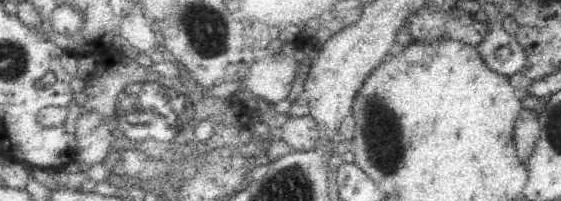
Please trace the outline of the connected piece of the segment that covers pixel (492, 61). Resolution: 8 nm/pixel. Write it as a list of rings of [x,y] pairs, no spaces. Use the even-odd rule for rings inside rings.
[[[500,20],[492,22],[492,26],[489,27],[490,30],[486,33],[484,40],[477,45],[478,54],[492,72],[510,77],[512,74],[516,74],[525,63],[526,57],[523,48],[517,43],[515,36],[511,36],[502,30],[503,25]]]

